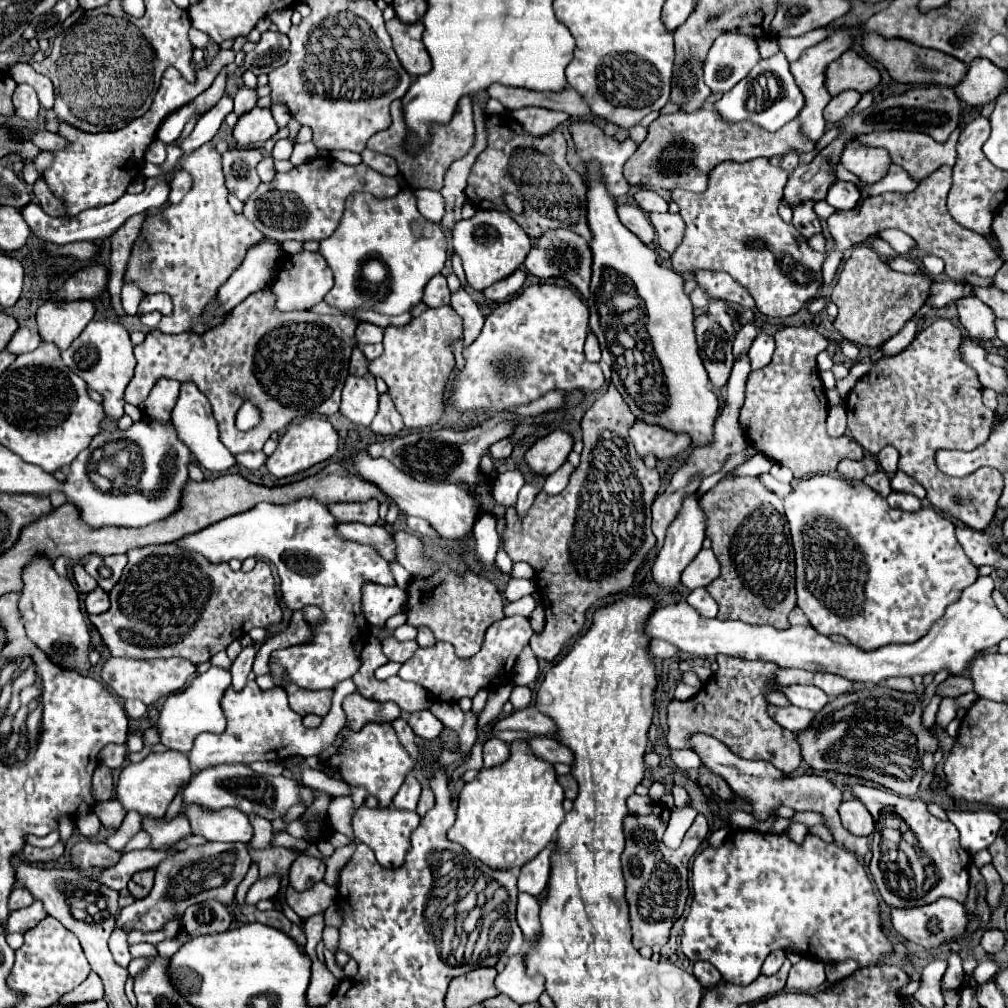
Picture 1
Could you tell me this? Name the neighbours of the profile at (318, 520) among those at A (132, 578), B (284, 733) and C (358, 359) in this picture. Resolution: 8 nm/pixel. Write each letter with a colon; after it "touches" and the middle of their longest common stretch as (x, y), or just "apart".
A: touches (199, 553)
B: touches (340, 681)
C: apart

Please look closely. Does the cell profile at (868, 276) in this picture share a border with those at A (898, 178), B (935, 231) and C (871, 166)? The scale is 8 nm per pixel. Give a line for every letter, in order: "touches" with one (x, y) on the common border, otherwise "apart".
A: apart
B: touches (839, 268)
C: apart

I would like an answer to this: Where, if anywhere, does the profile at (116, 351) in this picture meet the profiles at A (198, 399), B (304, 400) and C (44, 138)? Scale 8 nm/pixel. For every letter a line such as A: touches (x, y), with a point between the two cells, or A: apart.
A: apart
B: touches (133, 374)
C: apart

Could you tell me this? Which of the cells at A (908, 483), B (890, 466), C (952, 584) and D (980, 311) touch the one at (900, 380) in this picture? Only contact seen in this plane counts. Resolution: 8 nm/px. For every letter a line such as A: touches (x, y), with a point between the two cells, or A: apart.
A: touches (915, 479)
B: touches (896, 450)
C: touches (942, 513)
D: touches (962, 329)

